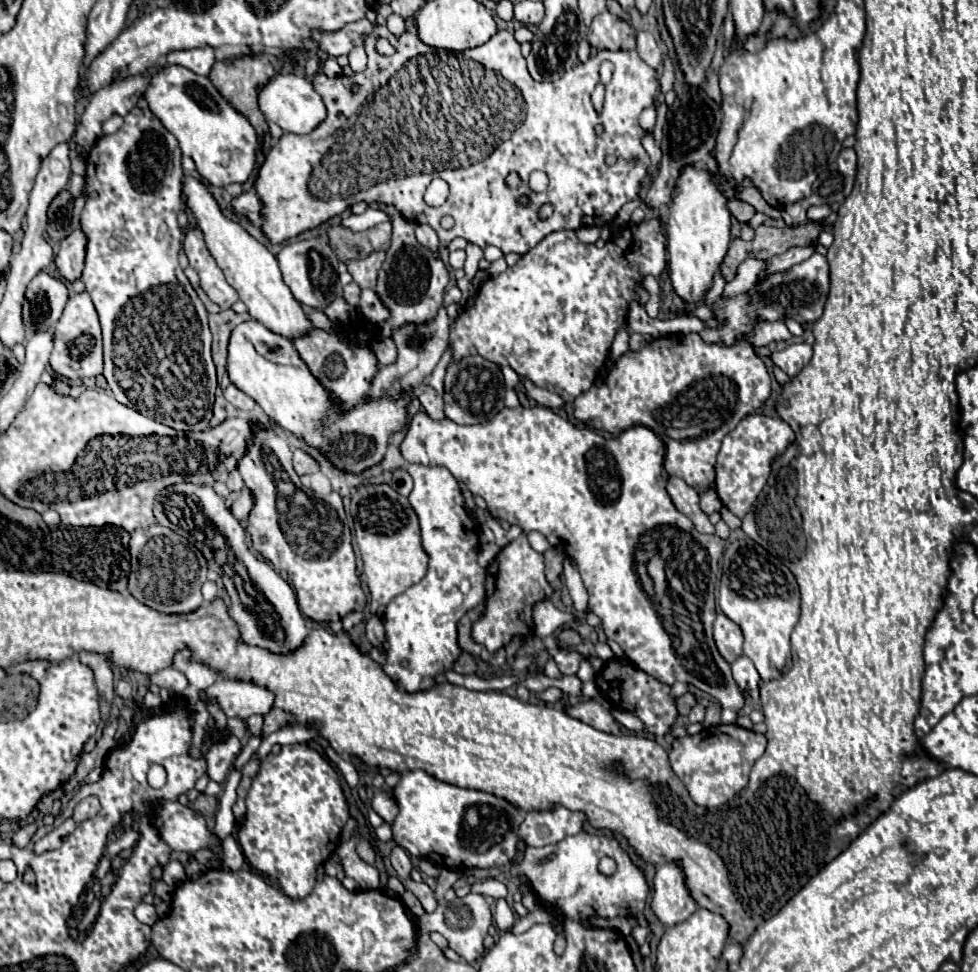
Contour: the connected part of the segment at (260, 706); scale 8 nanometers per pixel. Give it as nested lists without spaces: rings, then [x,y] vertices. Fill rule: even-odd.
[[[219,676],[215,684],[199,692],[199,698],[207,704],[211,698],[217,700],[227,718],[247,720],[253,714],[267,714],[273,706],[273,694],[253,682],[241,682],[227,676]]]

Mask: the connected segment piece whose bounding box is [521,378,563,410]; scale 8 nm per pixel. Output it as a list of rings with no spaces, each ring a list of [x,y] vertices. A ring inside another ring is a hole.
[[[521,378],[521,382],[523,382],[523,386],[525,386],[529,398],[533,398],[537,404],[547,406],[547,408],[553,408],[553,410],[555,410],[555,406],[559,408],[559,406],[563,404],[563,400],[561,400],[557,394],[553,394],[553,392],[549,392],[549,390],[543,390],[543,388],[539,388],[539,386],[531,384],[531,382],[527,382],[527,378]]]

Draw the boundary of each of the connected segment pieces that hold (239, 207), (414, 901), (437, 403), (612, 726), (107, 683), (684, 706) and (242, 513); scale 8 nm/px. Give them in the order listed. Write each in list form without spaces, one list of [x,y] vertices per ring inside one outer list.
[[[251,190],[251,192],[241,192],[239,196],[231,198],[231,208],[241,214],[241,216],[247,216],[253,226],[261,226],[263,218],[261,218],[261,200],[257,198],[257,194]]]
[[[406,890],[401,896],[401,899],[404,905],[413,913],[413,915],[417,916],[418,919],[426,913],[419,900],[411,891]]]
[[[425,386],[423,392],[421,392],[417,398],[419,398],[423,410],[425,410],[431,418],[441,420],[441,418],[445,416],[445,414],[443,414],[443,396],[437,394],[431,386]]]
[[[595,698],[579,700],[577,704],[569,706],[567,712],[573,718],[579,718],[579,720],[587,722],[589,726],[595,726],[597,730],[603,730],[603,732],[609,732],[609,734],[621,734],[619,724],[615,722],[613,714],[601,702],[597,702]]]
[[[81,652],[79,654],[79,662],[83,662],[85,666],[89,666],[93,670],[95,676],[95,684],[99,688],[99,702],[101,702],[101,722],[105,724],[109,720],[111,714],[111,702],[113,702],[113,672],[109,668],[109,662],[99,656],[99,654],[91,654],[91,652]]]
[[[691,692],[683,694],[683,696],[677,700],[677,704],[679,704],[679,706],[677,706],[677,708],[679,708],[679,714],[681,714],[681,716],[687,716],[689,710],[695,706],[695,702],[697,702],[697,700],[695,700],[695,696],[693,696]]]
[[[247,488],[239,490],[239,492],[231,492],[227,498],[225,498],[225,506],[231,510],[231,514],[235,514],[235,518],[239,522],[245,522],[251,508],[253,508],[253,498],[251,498],[251,492]]]

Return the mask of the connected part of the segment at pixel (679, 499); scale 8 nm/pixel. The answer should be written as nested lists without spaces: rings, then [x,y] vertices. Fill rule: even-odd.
[[[669,478],[667,492],[673,504],[677,506],[677,510],[683,512],[687,518],[691,518],[691,522],[699,532],[703,534],[715,532],[713,524],[709,522],[709,516],[703,514],[703,510],[699,508],[699,492],[693,486],[687,486],[687,482],[683,482],[681,478]]]

